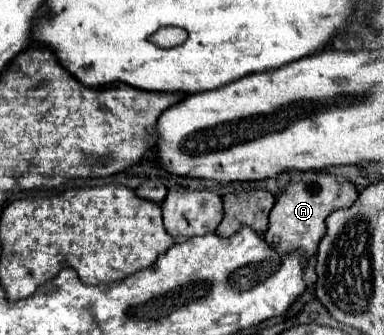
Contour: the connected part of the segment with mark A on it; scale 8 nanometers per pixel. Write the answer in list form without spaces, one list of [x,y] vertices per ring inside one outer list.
[[[304,171],[302,179],[288,183],[276,199],[276,205],[270,211],[270,223],[264,239],[270,247],[278,249],[280,253],[304,249],[306,257],[310,257],[316,253],[318,243],[326,233],[326,217],[336,209],[350,207],[356,197],[358,191],[352,181],[326,171]]]

